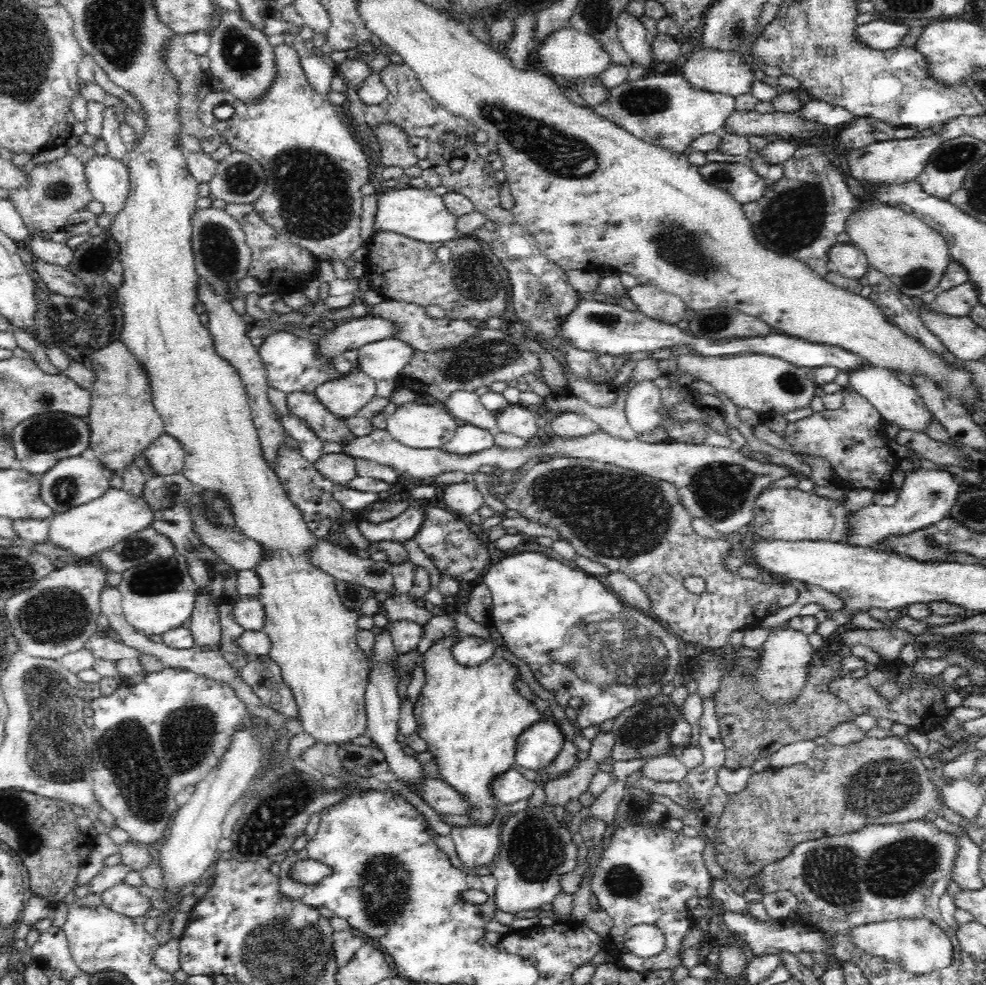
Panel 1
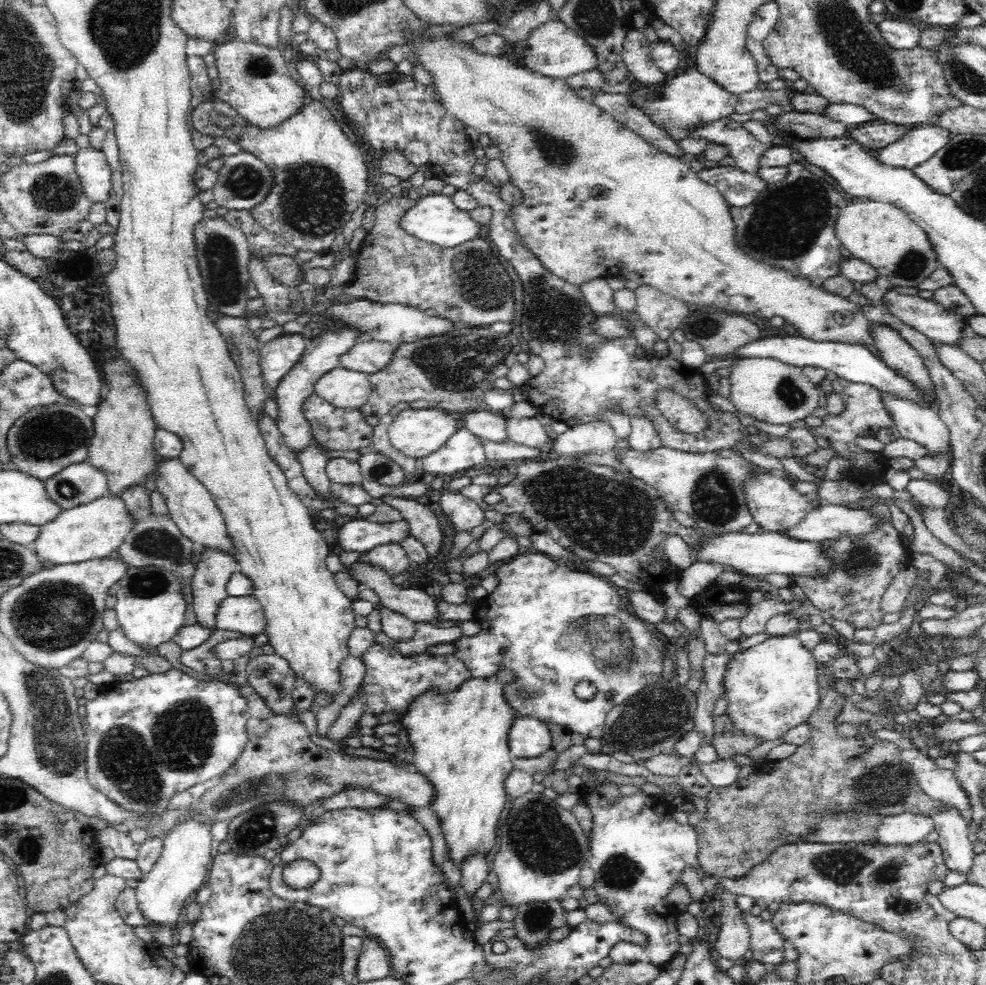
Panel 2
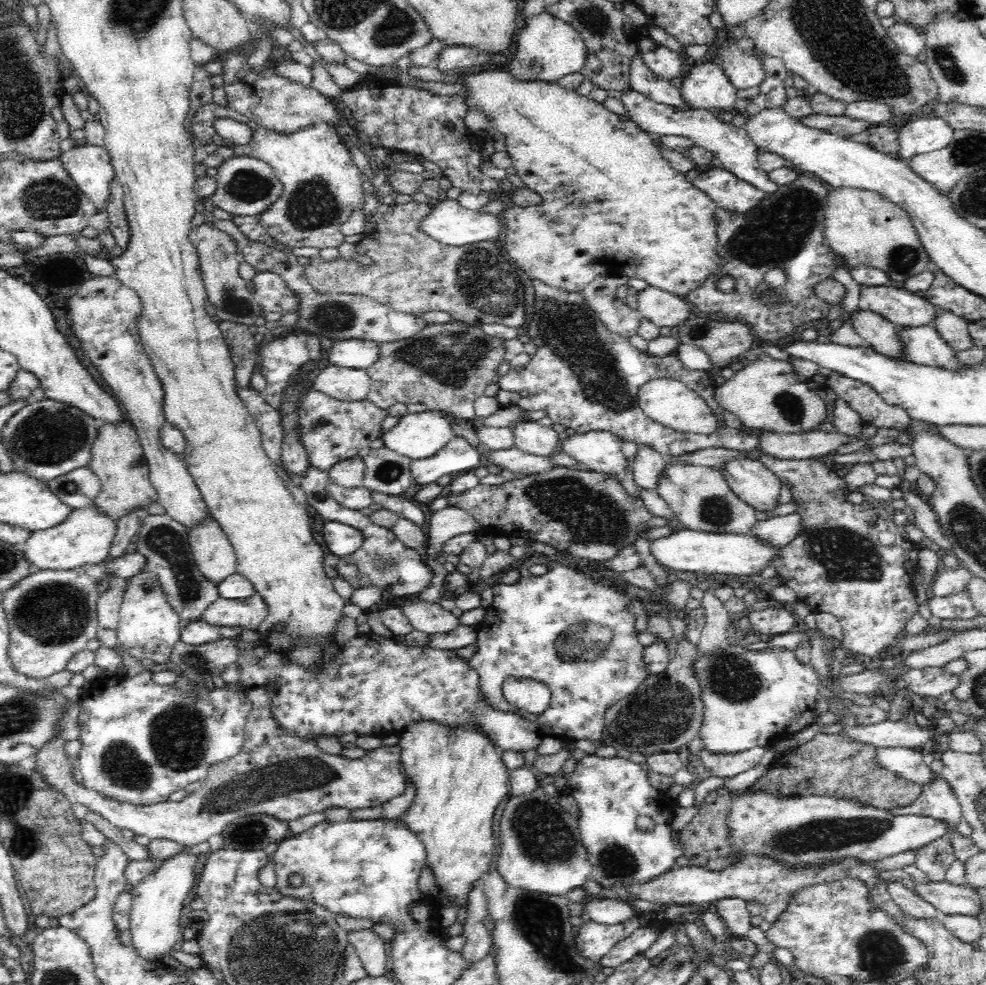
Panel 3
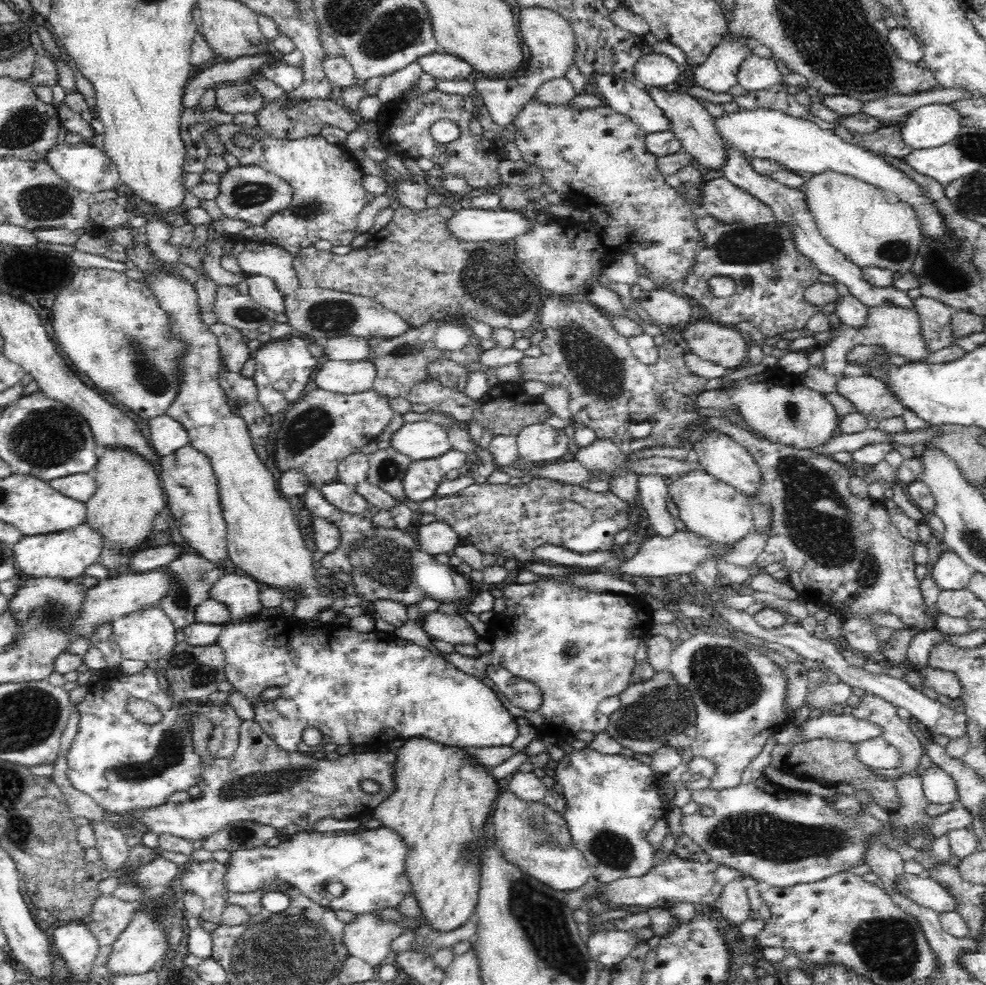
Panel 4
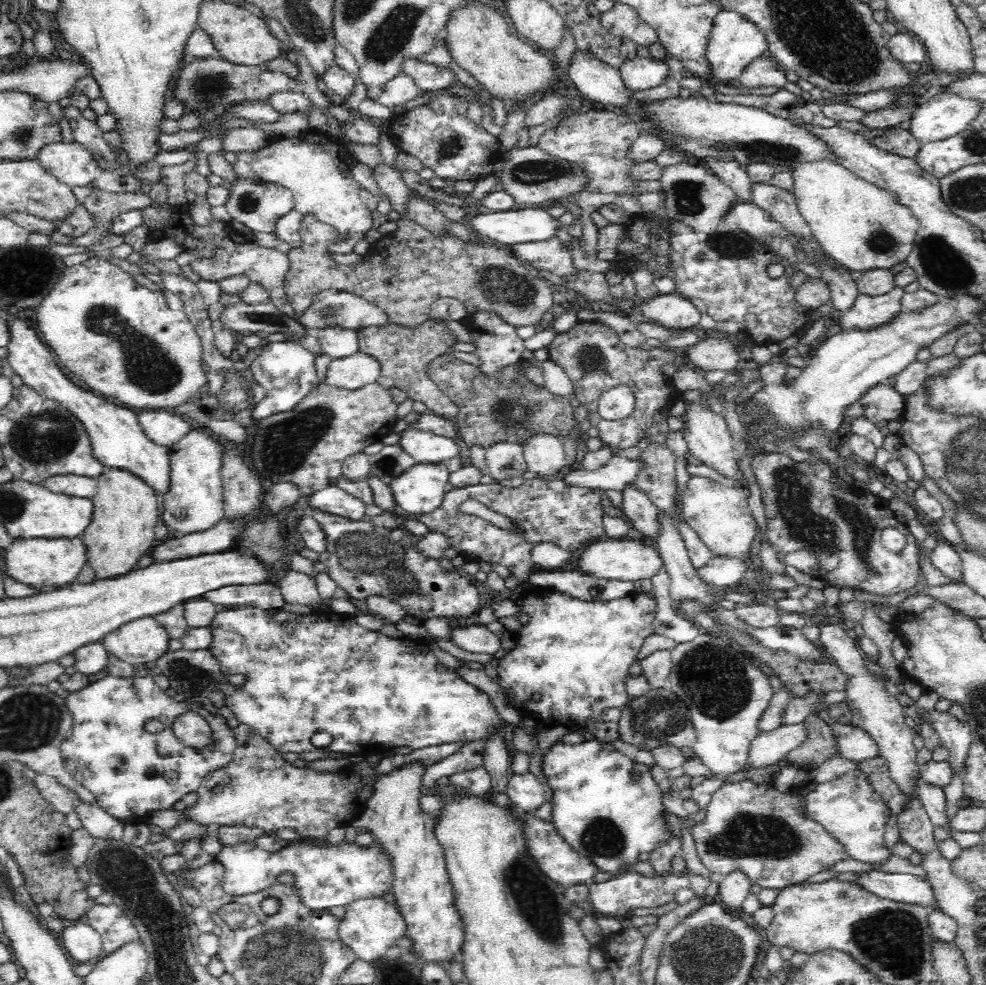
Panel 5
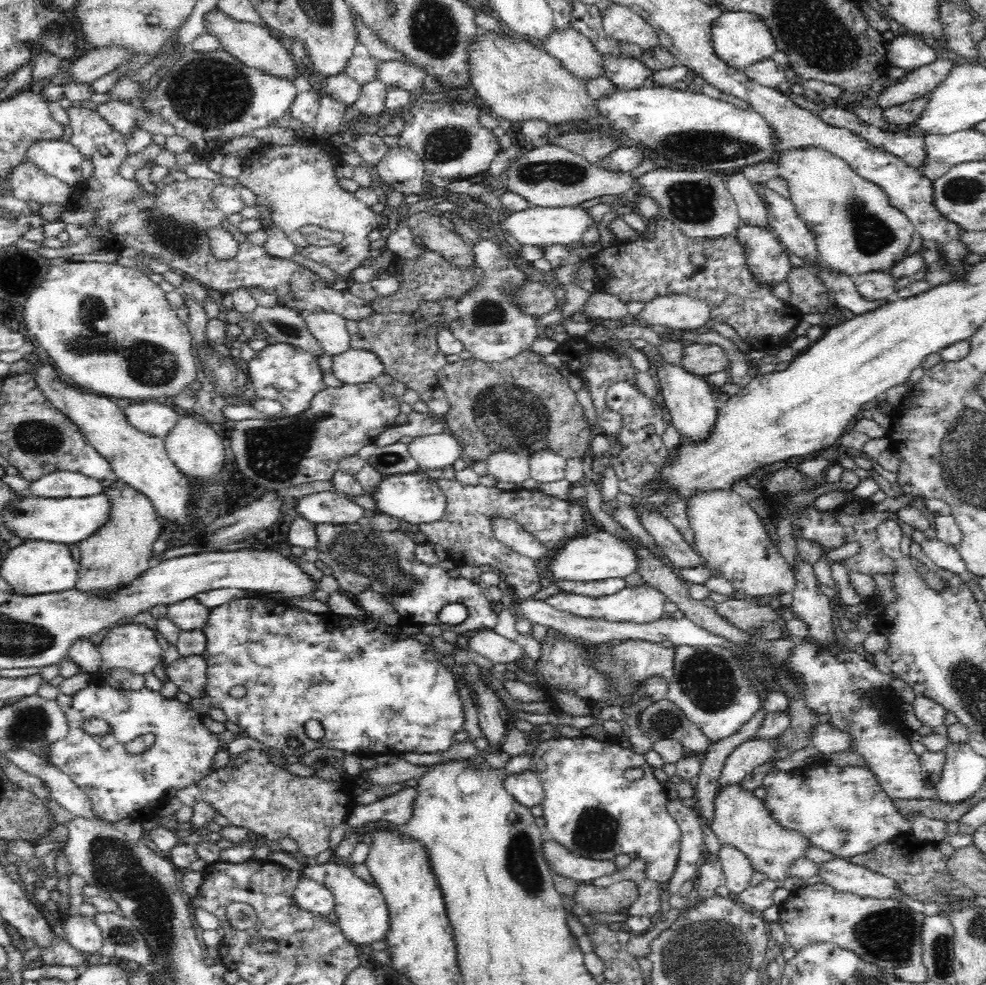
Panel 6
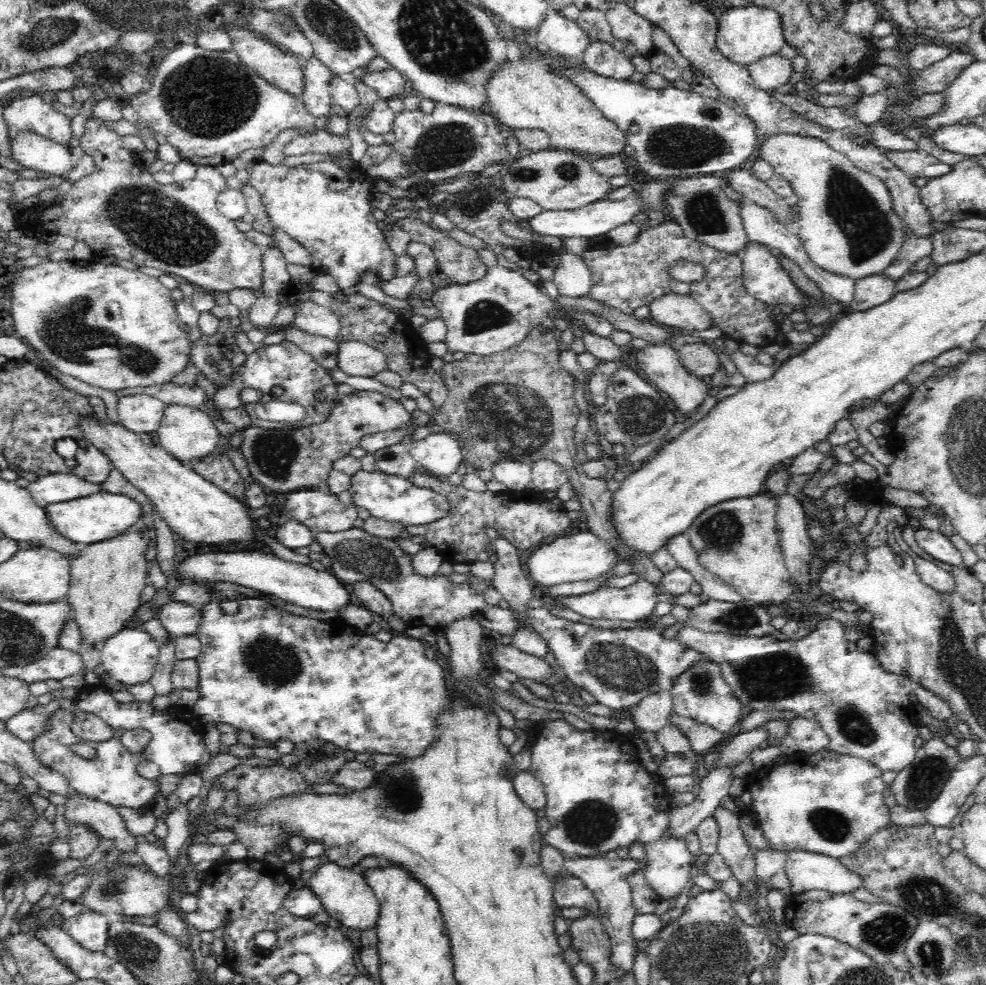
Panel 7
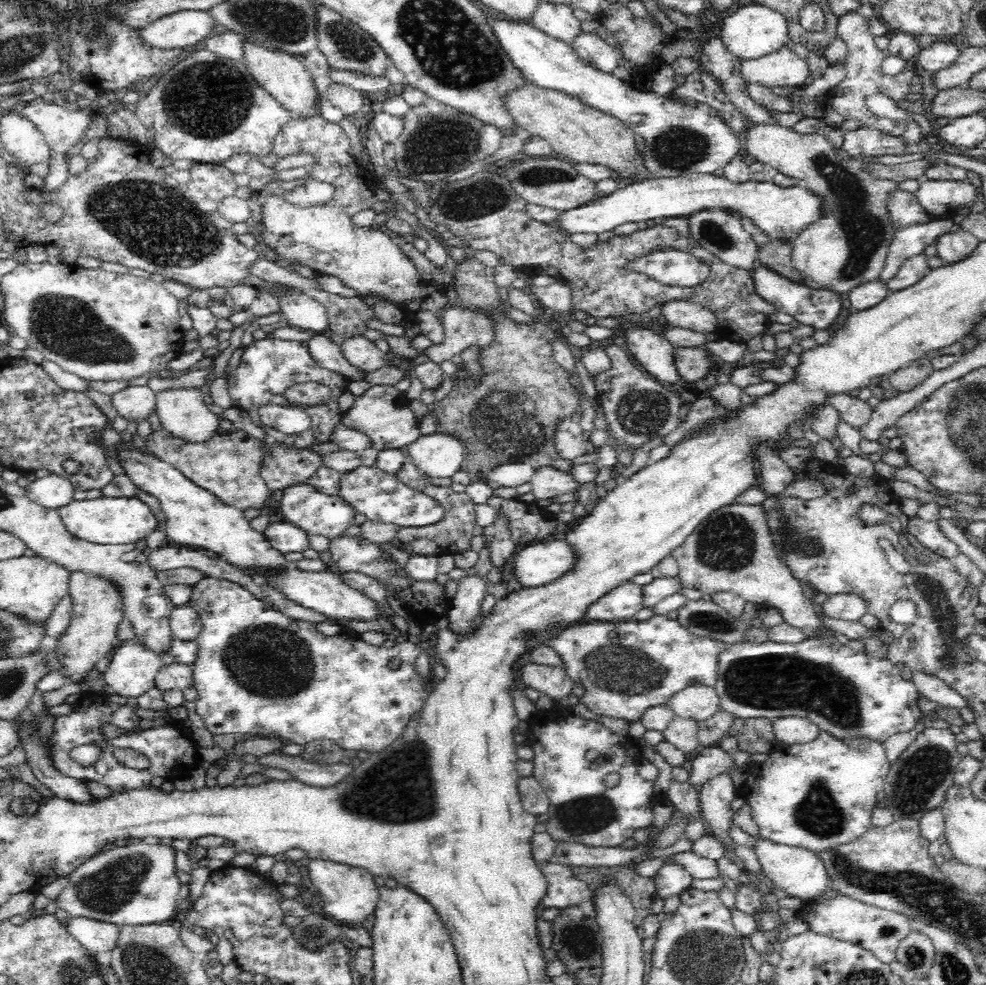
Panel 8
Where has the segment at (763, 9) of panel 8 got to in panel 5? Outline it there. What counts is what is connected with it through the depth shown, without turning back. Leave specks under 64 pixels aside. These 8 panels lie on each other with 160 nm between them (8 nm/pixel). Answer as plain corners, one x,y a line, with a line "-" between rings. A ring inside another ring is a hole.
722,9
714,17
707,44
706,57
708,57
708,63
712,67
712,78
708,82
720,82
727,85
736,83
744,69
752,64
753,60
762,57
766,50
768,50
768,41
759,26
748,21
741,14

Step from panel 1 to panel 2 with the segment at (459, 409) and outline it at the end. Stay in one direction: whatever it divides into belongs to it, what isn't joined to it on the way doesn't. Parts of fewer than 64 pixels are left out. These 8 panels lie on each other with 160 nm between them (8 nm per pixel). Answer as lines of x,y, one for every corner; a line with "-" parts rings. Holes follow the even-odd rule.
480,406
474,413
462,416
462,420
465,421
464,426
482,442
504,444
509,440
506,430
507,420
500,415
500,412
494,413

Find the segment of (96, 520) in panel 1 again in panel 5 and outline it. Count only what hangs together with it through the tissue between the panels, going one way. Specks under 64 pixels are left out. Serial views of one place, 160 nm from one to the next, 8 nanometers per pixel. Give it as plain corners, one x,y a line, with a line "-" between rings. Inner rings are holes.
82,535
78,538
18,538
3,554
6,574
16,582
36,590
50,590
77,582
76,576
87,563

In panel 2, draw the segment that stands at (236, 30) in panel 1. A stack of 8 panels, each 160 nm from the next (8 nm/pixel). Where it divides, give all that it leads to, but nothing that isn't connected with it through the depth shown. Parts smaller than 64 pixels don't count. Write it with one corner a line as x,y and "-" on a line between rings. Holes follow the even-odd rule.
234,36
214,45
215,56
220,78
220,87
214,91
212,102
227,102
240,113
250,124
272,130
300,114
308,104
309,91
292,79
286,62
282,57
282,47
264,48
257,44
240,42

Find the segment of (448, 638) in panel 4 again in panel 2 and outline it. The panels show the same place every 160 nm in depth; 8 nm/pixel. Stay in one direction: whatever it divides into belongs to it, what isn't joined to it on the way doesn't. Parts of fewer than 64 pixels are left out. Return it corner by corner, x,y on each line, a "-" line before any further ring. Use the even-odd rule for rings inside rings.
355,562
345,569
356,582
374,590
379,595
380,604
386,608
404,615
415,623
425,622
434,626
442,622
436,599
429,596
424,587
404,588
394,583
383,570
368,564

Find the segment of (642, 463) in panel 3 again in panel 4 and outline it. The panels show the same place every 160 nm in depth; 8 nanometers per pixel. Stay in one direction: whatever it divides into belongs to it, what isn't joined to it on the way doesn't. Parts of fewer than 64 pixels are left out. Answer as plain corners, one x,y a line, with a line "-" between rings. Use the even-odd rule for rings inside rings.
660,474
639,477
640,500
646,518
650,522
652,535
672,538
680,524
676,523
668,510
668,486

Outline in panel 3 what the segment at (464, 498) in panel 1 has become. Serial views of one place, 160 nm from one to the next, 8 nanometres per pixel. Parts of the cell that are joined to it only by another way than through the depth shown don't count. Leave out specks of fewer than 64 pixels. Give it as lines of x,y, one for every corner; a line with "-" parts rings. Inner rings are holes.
449,506
434,511
424,528
427,536
425,540
426,563
434,570
434,580
432,580
432,586
423,590
416,598
439,604
442,600
440,589
446,575
449,574
444,564
436,561
438,556
444,554
444,549
442,549
444,542
448,542
450,538
458,536
458,534
464,534
464,532
475,533
480,528
476,525
470,513

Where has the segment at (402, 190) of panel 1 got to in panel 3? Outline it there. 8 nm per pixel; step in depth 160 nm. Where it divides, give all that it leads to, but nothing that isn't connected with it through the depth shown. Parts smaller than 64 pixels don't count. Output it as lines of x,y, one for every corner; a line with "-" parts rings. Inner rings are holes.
444,199
434,202
431,216
421,225
423,232
449,246
463,246
476,242
502,240
504,221
498,215
486,211
467,210
458,201

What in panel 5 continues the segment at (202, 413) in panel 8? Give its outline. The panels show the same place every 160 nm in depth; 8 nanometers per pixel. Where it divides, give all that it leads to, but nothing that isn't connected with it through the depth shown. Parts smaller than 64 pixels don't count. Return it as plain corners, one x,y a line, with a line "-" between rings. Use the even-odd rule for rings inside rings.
192,425
191,429
169,446
170,461
170,493
160,501
160,520
164,522
168,529
173,529
176,535
200,532
202,529
210,528
221,518
224,518
224,488
221,477
222,466
224,466
224,446
218,437
213,435
209,429

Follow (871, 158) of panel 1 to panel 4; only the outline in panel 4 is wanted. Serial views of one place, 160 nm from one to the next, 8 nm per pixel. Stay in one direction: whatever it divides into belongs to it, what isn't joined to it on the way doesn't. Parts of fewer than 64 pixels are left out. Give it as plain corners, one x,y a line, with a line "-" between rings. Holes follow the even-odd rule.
929,104
913,111
902,125
902,137
913,149
942,146
958,136
963,118
954,105

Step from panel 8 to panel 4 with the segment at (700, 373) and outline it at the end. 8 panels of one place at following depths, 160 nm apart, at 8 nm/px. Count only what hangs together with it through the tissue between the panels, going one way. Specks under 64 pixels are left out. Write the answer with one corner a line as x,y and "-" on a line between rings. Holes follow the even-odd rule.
696,318
680,333
689,352
700,360
707,360
729,371
743,367
747,362
748,344
736,328

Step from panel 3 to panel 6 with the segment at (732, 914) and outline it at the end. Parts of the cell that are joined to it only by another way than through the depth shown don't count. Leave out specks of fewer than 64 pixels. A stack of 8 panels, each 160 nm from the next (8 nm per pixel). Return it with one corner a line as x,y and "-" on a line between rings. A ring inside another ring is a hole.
722,843
719,846
718,855
722,861
725,885
731,897
735,898
740,891
750,886
750,878
754,874
752,861
740,849
730,843

